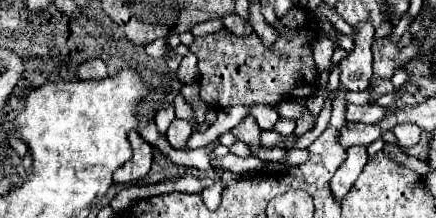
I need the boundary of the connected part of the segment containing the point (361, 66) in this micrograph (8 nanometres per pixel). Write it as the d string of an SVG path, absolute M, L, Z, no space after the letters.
M359 22L359 26L355 26L355 32L357 32L357 36L355 36L353 50L349 52L349 56L345 60L339 62L339 68L341 68L339 82L347 90L363 92L363 90L367 90L371 74L373 74L371 44L373 44L375 28L371 26L371 22Z

